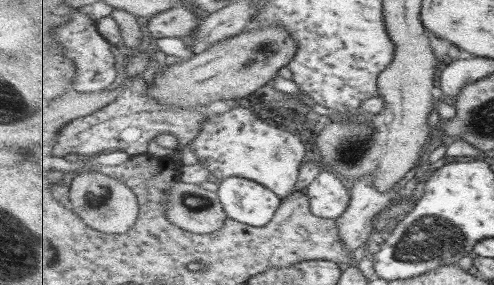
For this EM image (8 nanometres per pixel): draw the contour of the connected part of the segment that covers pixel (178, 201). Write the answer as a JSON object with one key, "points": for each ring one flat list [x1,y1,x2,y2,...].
{"points":[[179,181,168,193,166,219,183,230,200,235,217,233,228,218,217,191]]}

